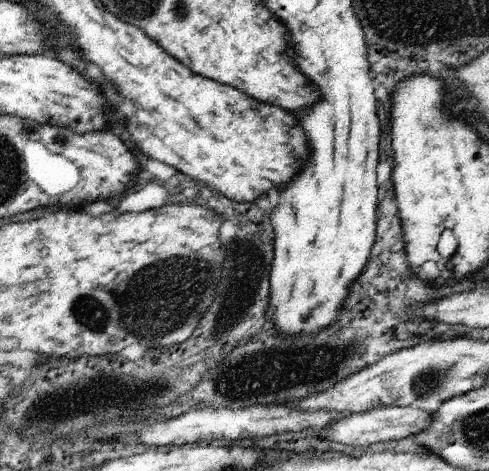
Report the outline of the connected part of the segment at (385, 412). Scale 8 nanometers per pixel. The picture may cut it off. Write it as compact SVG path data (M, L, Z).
M380 407L365 413L351 413L340 416L337 422L318 437L327 438L334 442L361 446L366 449L370 444L378 444L381 440L394 440L416 436L428 428L432 413L412 407Z

